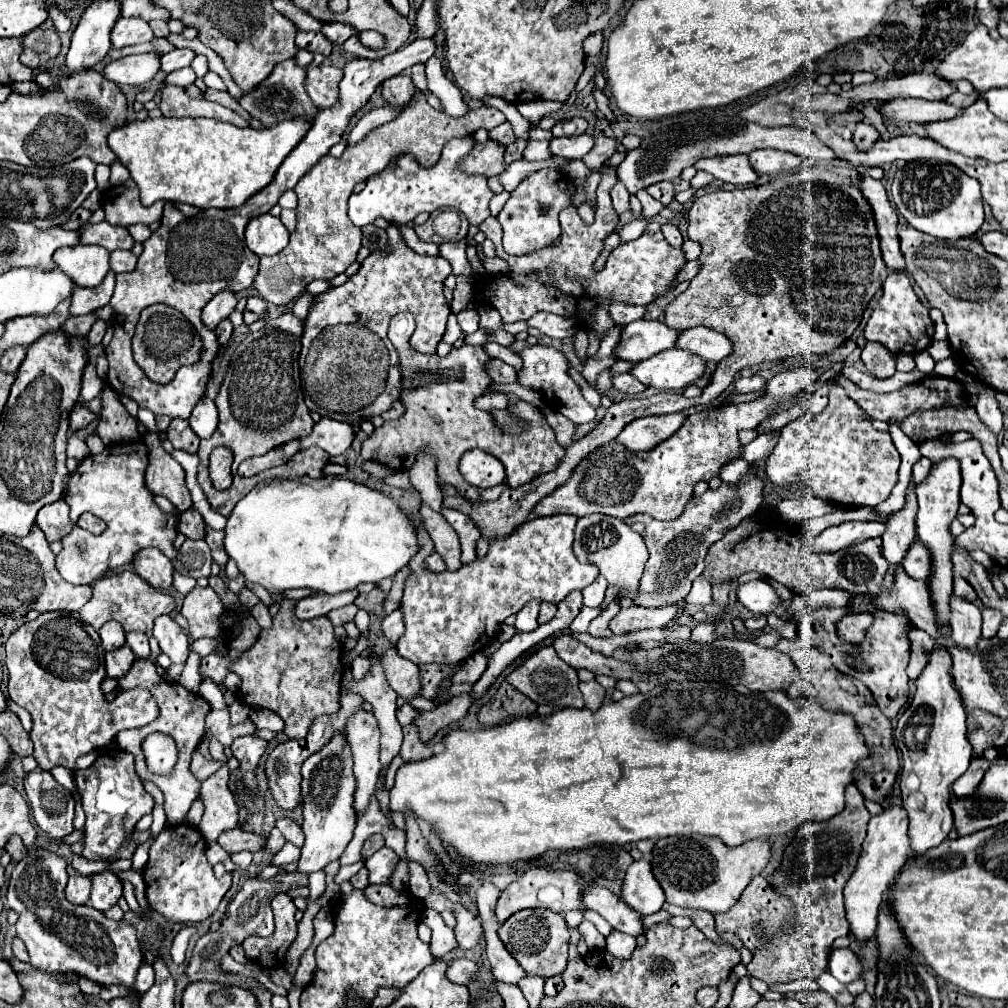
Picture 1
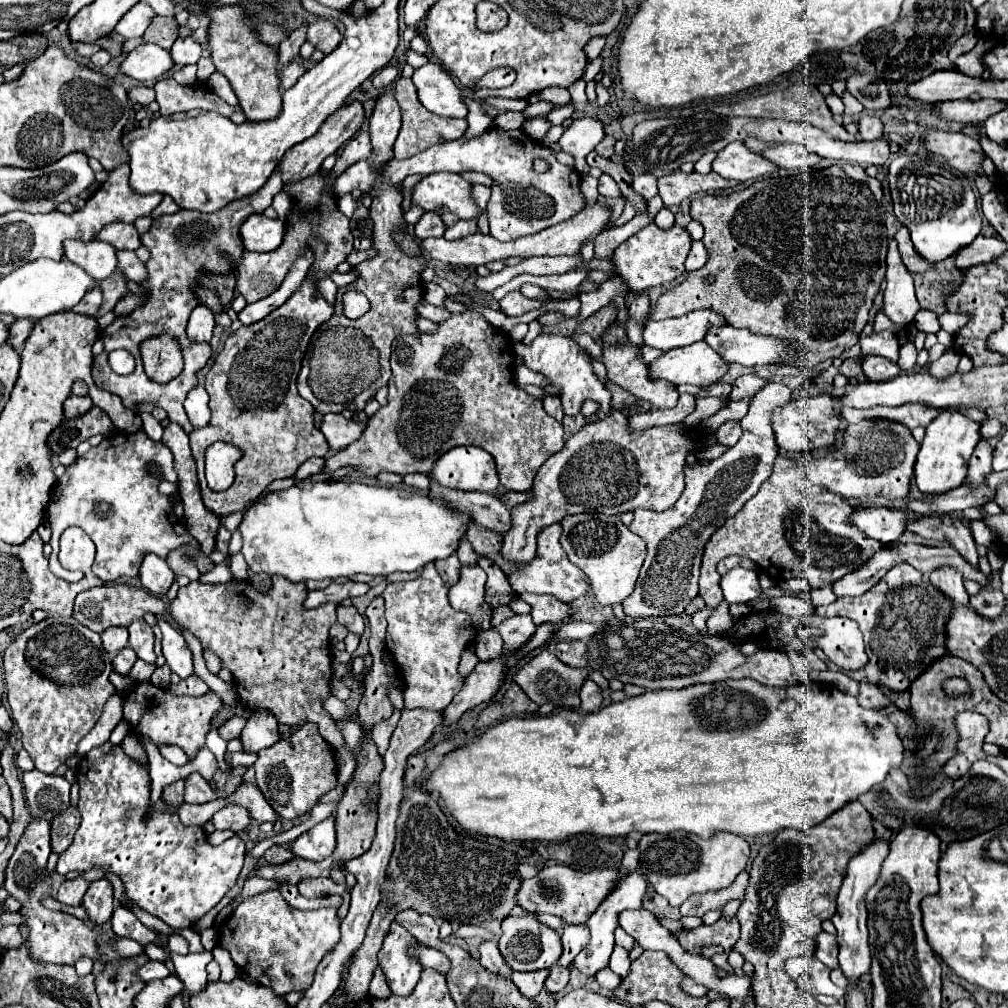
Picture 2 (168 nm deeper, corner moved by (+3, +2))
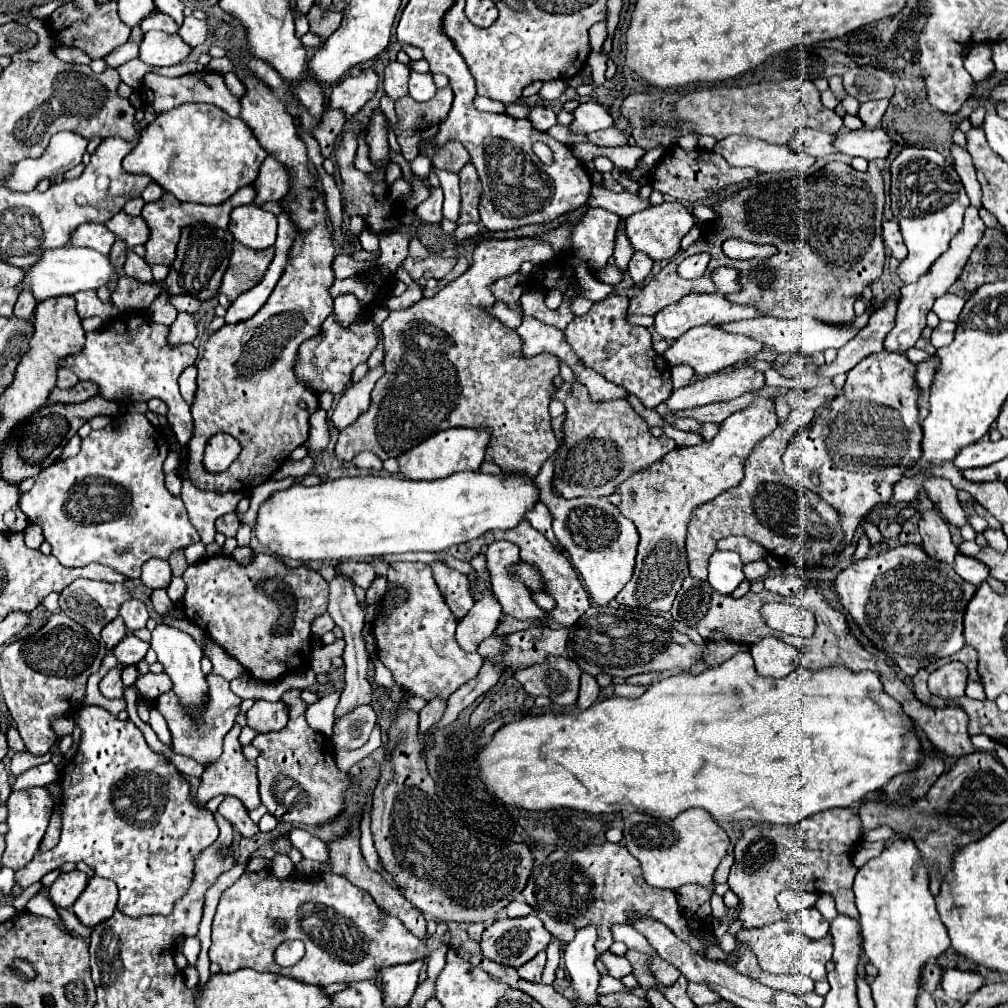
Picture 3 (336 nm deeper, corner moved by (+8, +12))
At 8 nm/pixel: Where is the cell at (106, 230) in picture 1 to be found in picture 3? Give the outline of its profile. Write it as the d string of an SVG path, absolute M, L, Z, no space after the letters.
M120 211L118 215L114 215L110 221L104 223L116 237L122 237L126 241L126 245L132 249L136 245L144 245L150 239L150 231L148 225L142 217L132 217L126 215L124 211Z

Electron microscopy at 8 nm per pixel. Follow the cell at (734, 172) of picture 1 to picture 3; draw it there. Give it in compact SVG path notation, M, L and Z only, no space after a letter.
M730 135L714 147L732 167L754 167L762 173L780 171L806 171L816 157L790 151L788 145L762 143L762 139L750 139L744 135Z

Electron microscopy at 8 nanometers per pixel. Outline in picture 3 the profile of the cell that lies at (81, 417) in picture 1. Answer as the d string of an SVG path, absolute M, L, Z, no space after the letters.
M80 381L78 385L70 387L70 389L54 389L50 393L50 403L82 403L88 401L90 397L98 395L98 385L90 383L90 381Z

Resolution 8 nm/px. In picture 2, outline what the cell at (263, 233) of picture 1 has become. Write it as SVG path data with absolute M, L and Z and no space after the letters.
M249 215L241 225L241 241L247 251L275 251L285 233L285 221L269 219L265 215Z

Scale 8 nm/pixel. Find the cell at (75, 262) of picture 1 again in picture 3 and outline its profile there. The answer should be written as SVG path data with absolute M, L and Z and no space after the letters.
M86 223L80 225L72 237L70 243L76 247L92 247L104 255L110 253L112 243L116 241L116 235L106 227L106 225L98 225L98 223Z

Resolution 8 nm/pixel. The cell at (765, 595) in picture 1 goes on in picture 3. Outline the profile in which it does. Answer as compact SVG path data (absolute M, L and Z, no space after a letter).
M714 551L708 561L708 583L714 591L730 595L742 581L742 561L734 551Z

